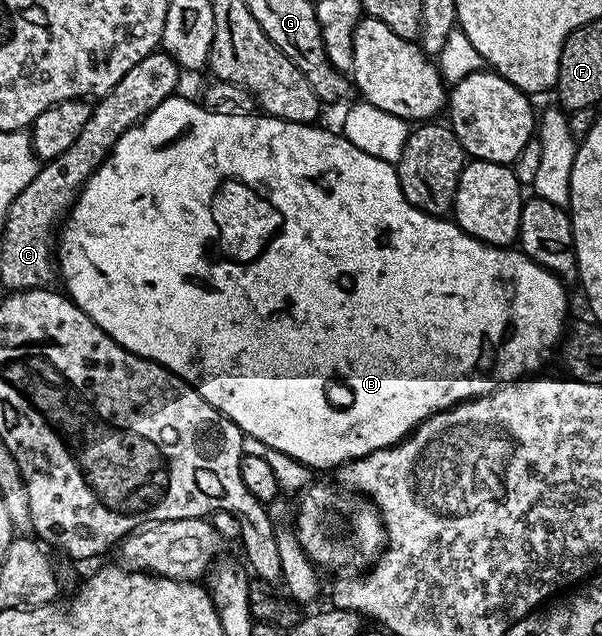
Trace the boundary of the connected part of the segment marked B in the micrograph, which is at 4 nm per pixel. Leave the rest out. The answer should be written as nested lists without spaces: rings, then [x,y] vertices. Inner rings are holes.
[[[181,94],[169,96],[163,102],[159,102],[159,106],[155,106],[152,114],[127,129],[119,138],[119,142],[115,142],[115,146],[109,151],[104,162],[90,174],[85,187],[78,192],[72,208],[64,217],[63,227],[59,232],[59,243],[55,248],[55,268],[60,279],[61,276],[65,279],[66,289],[64,288],[64,291],[69,299],[79,306],[79,310],[83,310],[89,315],[91,322],[95,322],[95,326],[102,328],[112,340],[119,342],[119,346],[123,346],[129,352],[155,362],[166,368],[168,372],[173,372],[179,378],[183,378],[204,400],[211,402],[211,406],[215,406],[215,410],[219,410],[228,420],[235,422],[235,426],[239,426],[245,436],[254,436],[259,442],[295,458],[301,464],[306,464],[310,470],[317,470],[317,468],[336,470],[347,460],[358,460],[375,450],[391,448],[394,444],[401,443],[425,419],[434,416],[436,412],[441,412],[444,408],[453,408],[457,404],[462,404],[464,400],[474,400],[476,396],[486,396],[488,392],[494,392],[502,384],[512,384],[515,380],[536,373],[533,371],[540,366],[541,356],[547,355],[553,347],[553,351],[558,347],[559,341],[566,331],[565,311],[569,308],[565,288],[561,285],[564,284],[562,277],[541,268],[531,257],[520,250],[509,252],[513,250],[505,246],[482,244],[474,236],[468,236],[452,219],[438,218],[423,210],[413,208],[411,202],[407,202],[407,198],[399,186],[396,167],[371,154],[363,154],[363,150],[359,150],[359,146],[352,144],[344,134],[337,133],[336,136],[335,133],[328,132],[325,128],[317,128],[316,123],[287,122],[279,119],[278,116],[215,114],[211,110],[207,110],[204,104],[196,99],[193,100],[184,100]]]

